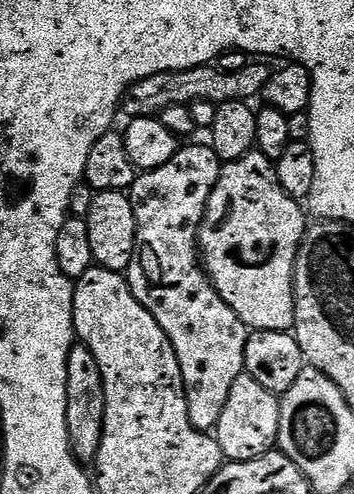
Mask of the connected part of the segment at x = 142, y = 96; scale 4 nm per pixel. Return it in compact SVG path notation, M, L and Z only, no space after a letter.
M249 63L242 67L241 71L233 71L232 73L223 73L214 64L202 65L201 67L193 67L185 71L173 71L172 73L162 73L161 75L151 75L149 79L141 79L123 99L121 106L122 112L128 118L133 117L158 117L160 113L164 113L169 107L177 107L178 105L186 105L190 107L198 101L207 101L209 104L216 106L225 103L233 103L234 101L254 102L254 97L258 98L262 94L265 83L271 77L272 70L266 69L263 65L255 65Z

